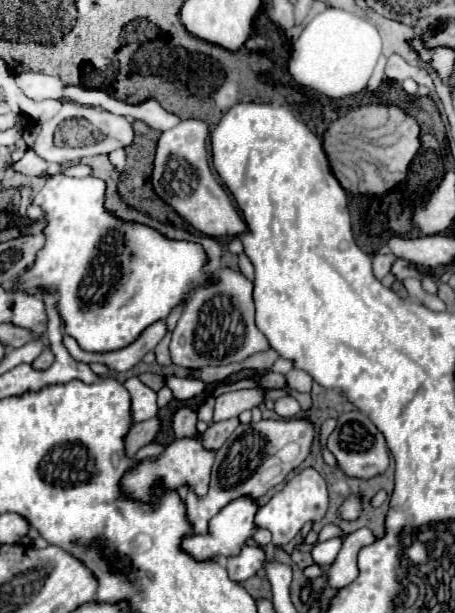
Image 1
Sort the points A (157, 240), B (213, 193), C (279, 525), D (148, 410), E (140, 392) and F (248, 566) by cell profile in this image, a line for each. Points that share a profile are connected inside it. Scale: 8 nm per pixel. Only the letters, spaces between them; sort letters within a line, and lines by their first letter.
A
B
C
D E
F

